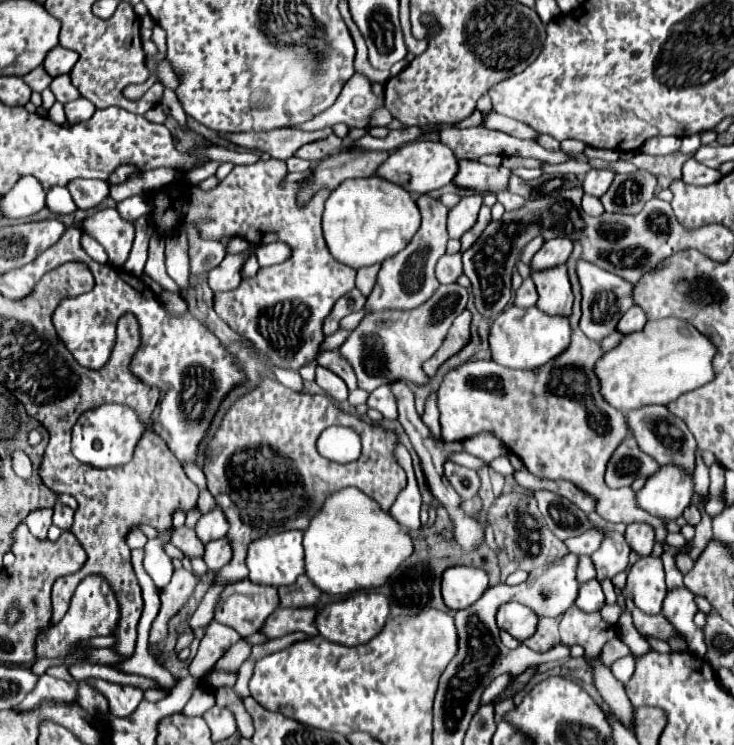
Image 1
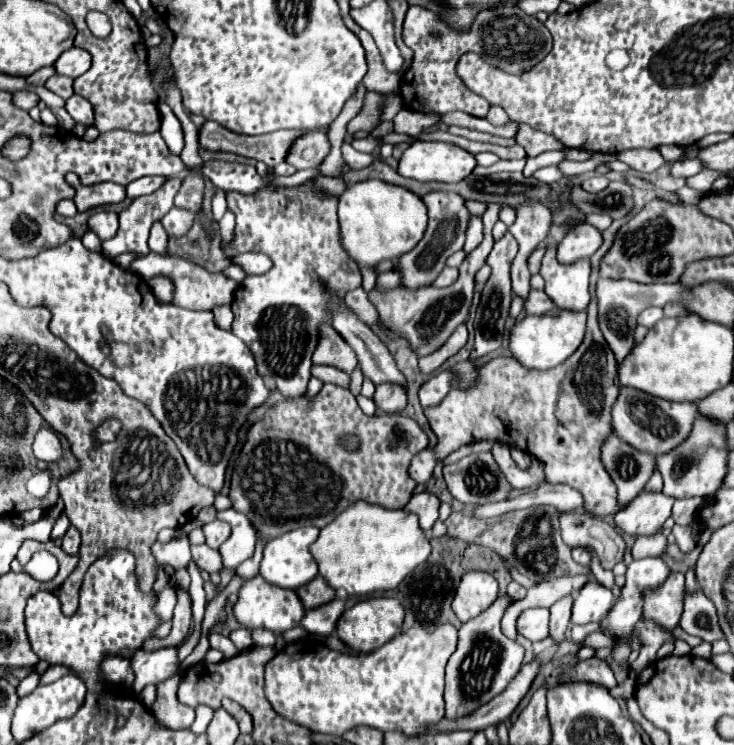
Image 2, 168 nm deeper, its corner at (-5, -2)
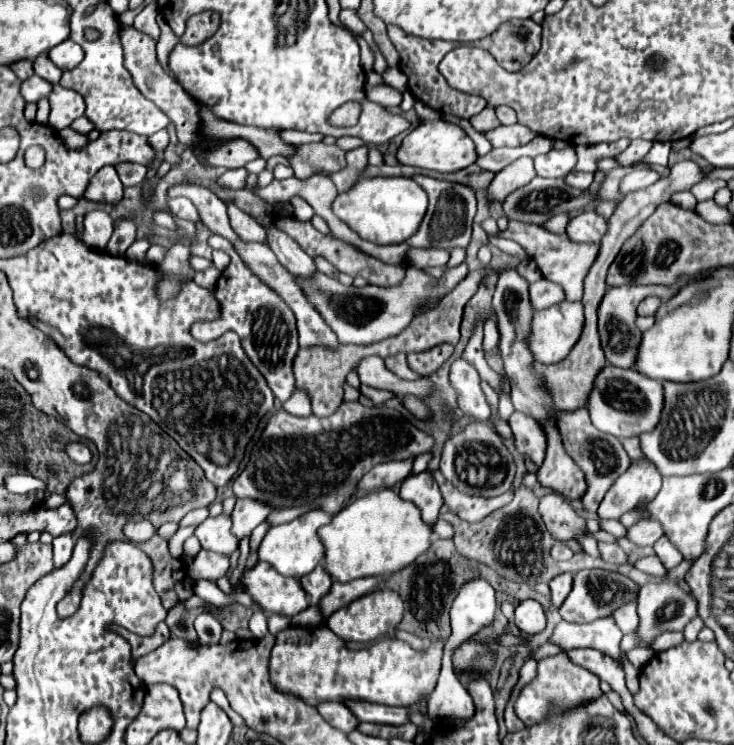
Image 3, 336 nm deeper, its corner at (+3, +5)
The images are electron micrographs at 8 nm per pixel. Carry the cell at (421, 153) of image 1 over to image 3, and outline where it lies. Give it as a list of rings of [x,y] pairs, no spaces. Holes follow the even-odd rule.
[[[416,103],[416,107],[418,107],[420,117],[424,119],[424,123],[404,137],[404,141],[398,149],[398,155],[396,155],[398,163],[424,167],[424,169],[434,169],[434,171],[440,171],[440,173],[452,173],[456,169],[464,169],[464,167],[472,165],[478,159],[472,139],[458,125],[452,125],[452,123],[444,121],[438,115],[438,111],[434,111],[426,105]]]

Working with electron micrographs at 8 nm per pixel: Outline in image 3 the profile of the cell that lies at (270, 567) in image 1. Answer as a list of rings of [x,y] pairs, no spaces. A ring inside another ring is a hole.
[[[316,509],[316,511],[308,511],[306,515],[290,521],[290,523],[270,527],[258,547],[258,559],[270,563],[278,573],[282,573],[286,577],[294,577],[294,579],[304,577],[324,559],[324,547],[316,535],[316,531],[318,531],[318,527],[330,523],[330,519],[332,517],[328,517],[328,513],[322,513]]]

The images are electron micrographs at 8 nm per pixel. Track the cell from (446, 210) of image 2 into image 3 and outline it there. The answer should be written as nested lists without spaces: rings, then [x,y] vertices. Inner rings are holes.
[[[416,175],[412,177],[428,195],[428,211],[418,227],[418,231],[406,241],[410,247],[420,249],[454,249],[454,247],[466,247],[470,243],[472,235],[472,221],[476,215],[476,197],[472,189],[456,183],[438,181],[432,177]]]

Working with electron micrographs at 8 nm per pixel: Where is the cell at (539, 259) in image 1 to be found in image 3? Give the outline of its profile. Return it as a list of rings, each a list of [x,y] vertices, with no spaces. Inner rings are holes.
[[[584,211],[570,217],[566,233],[568,237],[572,237],[572,241],[578,243],[600,243],[604,229],[608,229],[606,219],[602,219],[594,211]]]

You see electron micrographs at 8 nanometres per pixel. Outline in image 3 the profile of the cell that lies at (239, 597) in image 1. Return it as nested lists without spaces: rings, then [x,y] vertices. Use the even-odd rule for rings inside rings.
[[[260,561],[256,567],[244,573],[242,587],[244,593],[250,595],[252,601],[268,615],[276,613],[276,615],[294,617],[310,607],[308,597],[300,587],[298,579],[276,573],[264,561]]]

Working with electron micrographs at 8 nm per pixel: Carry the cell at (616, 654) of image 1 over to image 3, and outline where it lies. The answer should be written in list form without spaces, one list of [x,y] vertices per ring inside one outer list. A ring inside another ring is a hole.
[[[560,653],[560,655],[538,661],[538,675],[530,685],[526,685],[522,689],[514,709],[516,709],[516,715],[526,725],[536,725],[536,723],[540,723],[540,719],[546,719],[550,703],[556,705],[556,709],[568,709],[568,707],[580,705],[588,699],[596,699],[598,695],[602,695],[600,679],[594,673],[590,673],[588,669],[572,663],[566,653]]]

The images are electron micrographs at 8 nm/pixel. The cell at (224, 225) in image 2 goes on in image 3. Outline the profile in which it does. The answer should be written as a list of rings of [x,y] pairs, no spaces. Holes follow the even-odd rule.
[[[232,169],[232,171],[226,171],[220,179],[218,179],[218,189],[224,187],[224,189],[240,189],[244,185],[244,177],[248,175],[246,169]]]

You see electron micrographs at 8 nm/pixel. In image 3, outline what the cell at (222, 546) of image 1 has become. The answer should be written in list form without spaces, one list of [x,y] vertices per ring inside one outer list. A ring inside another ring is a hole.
[[[238,499],[232,511],[232,533],[238,541],[248,537],[252,529],[256,529],[262,521],[266,521],[270,509],[268,505],[260,505],[260,501],[252,499]]]

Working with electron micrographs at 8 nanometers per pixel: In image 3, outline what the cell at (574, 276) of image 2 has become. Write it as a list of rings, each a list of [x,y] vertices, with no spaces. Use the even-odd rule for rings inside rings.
[[[510,221],[508,229],[502,233],[502,237],[516,241],[536,261],[542,277],[564,289],[568,301],[582,299],[582,281],[584,281],[592,261],[596,259],[596,253],[598,253],[596,243],[576,243],[576,241],[570,241],[566,235],[556,235],[556,233],[542,229],[540,225],[532,225],[532,223],[524,223],[524,221]]]

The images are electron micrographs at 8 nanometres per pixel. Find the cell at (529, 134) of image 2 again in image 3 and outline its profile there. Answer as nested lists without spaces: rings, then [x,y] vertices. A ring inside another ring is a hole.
[[[496,107],[496,117],[498,117],[498,121],[502,123],[502,125],[516,125],[518,123],[518,119],[516,119],[516,113],[514,113],[514,109],[510,109],[510,107]]]

